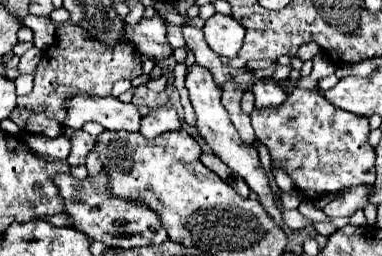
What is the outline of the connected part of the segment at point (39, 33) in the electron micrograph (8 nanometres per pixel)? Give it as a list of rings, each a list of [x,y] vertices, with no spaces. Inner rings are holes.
[[[25,16],[21,19],[25,27],[33,30],[33,42],[35,48],[45,50],[47,46],[51,46],[51,42],[55,40],[55,24],[51,22],[51,18],[43,18],[43,16]]]

